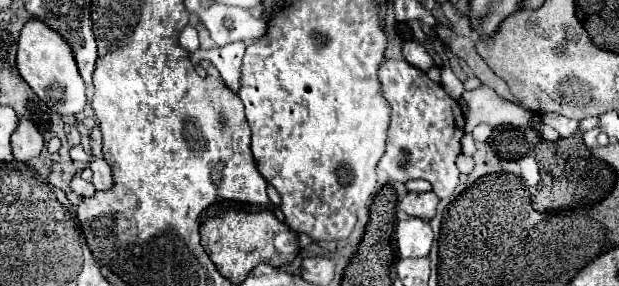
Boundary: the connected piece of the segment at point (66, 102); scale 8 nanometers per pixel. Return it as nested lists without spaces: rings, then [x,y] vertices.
[[[28,20],[20,32],[18,40],[18,56],[16,56],[18,72],[24,76],[28,86],[38,94],[42,102],[48,104],[50,110],[58,114],[78,114],[86,104],[84,80],[74,64],[74,52],[70,52],[70,44],[58,36],[58,32],[50,32],[42,20]]]

